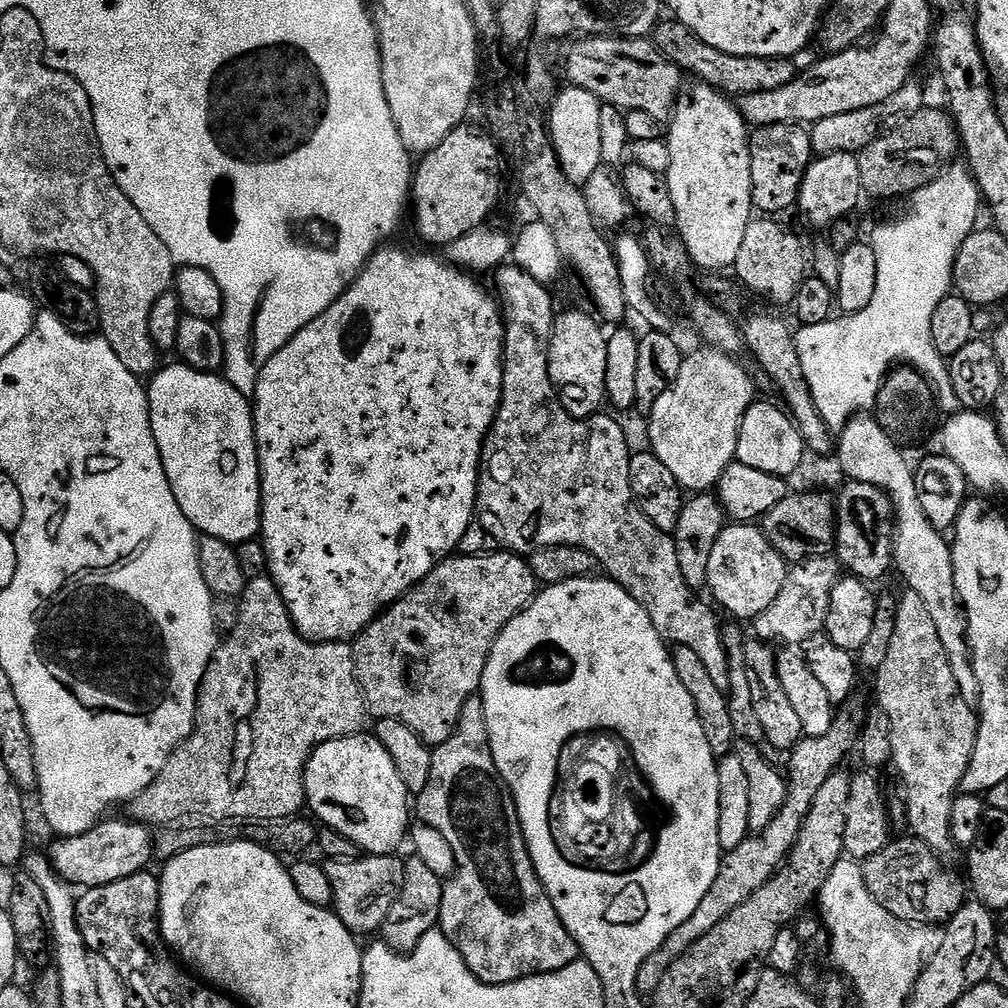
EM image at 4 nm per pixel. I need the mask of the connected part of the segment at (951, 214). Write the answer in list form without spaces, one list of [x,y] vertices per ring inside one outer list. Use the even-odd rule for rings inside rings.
[[[949,167],[935,178],[929,179],[925,188],[914,193],[911,201],[913,204],[909,206],[905,216],[878,225],[876,233],[870,237],[879,264],[878,286],[874,290],[874,298],[870,298],[870,306],[866,306],[866,310],[861,312],[841,315],[841,320],[833,318],[821,324],[803,325],[795,333],[798,358],[802,358],[802,368],[816,409],[833,430],[843,429],[853,416],[867,413],[875,405],[886,377],[901,362],[924,373],[931,381],[938,393],[938,404],[940,400],[945,413],[952,414],[957,411],[958,401],[956,391],[952,388],[952,373],[945,357],[936,351],[932,323],[934,310],[938,310],[938,302],[942,302],[942,298],[946,298],[953,291],[956,256],[959,255],[966,238],[977,227],[976,219],[980,216],[982,197],[971,171],[967,167],[956,167]]]

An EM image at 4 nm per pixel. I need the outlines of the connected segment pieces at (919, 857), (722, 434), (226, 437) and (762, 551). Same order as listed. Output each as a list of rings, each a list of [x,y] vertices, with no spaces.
[[[893,839],[880,853],[863,861],[866,886],[876,901],[898,919],[914,924],[943,925],[964,907],[964,884],[923,840],[907,839]]]
[[[711,346],[701,349],[685,355],[678,378],[654,402],[647,417],[650,451],[674,474],[681,488],[692,494],[719,485],[724,471],[736,460],[740,426],[756,396],[751,374],[735,355]]]
[[[175,362],[169,368],[161,367],[159,371],[151,377],[152,385],[147,385],[148,408],[152,411],[152,429],[156,434],[156,441],[160,450],[160,456],[164,459],[164,469],[168,475],[170,486],[174,490],[174,498],[178,498],[178,506],[182,514],[196,529],[197,533],[204,536],[213,536],[222,542],[233,546],[241,546],[247,540],[252,540],[261,535],[262,532],[262,495],[260,493],[260,449],[256,441],[256,421],[254,419],[254,408],[249,397],[239,392],[234,385],[223,375],[215,372],[199,372],[190,365],[183,362]]]
[[[732,522],[718,534],[718,542],[714,542],[706,588],[712,591],[711,599],[732,615],[729,617],[752,622],[770,606],[770,602],[774,602],[774,598],[778,598],[778,590],[782,590],[786,582],[789,567],[789,561],[780,555],[775,543],[755,523]]]

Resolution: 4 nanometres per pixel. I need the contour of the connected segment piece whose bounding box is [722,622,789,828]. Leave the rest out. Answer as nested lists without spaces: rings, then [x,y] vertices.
[[[728,622],[723,625],[722,633],[724,638],[725,652],[728,654],[729,671],[728,682],[730,691],[727,693],[728,705],[730,706],[731,722],[734,723],[736,739],[739,740],[736,746],[736,755],[742,760],[749,779],[749,799],[751,822],[755,827],[763,828],[777,815],[788,797],[789,779],[761,754],[759,748],[752,742],[742,740],[760,740],[764,737],[761,722],[758,721],[757,711],[754,710],[754,700],[750,694],[750,678],[748,667],[744,664],[744,642],[746,633],[741,625],[736,622]]]

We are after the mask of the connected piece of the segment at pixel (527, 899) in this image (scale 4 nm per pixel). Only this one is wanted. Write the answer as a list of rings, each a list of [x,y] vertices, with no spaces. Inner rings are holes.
[[[479,695],[471,696],[466,702],[456,733],[446,742],[432,748],[430,782],[426,782],[426,790],[415,797],[414,812],[420,824],[430,825],[452,843],[458,857],[458,871],[444,886],[439,927],[459,949],[468,968],[477,978],[484,984],[513,984],[527,976],[557,972],[581,959],[582,953],[576,939],[562,922],[532,864],[516,800],[494,762],[492,744],[488,740],[484,701]],[[506,828],[512,828],[512,862],[506,862],[508,858],[504,856],[504,850],[498,850],[498,854],[492,856],[492,846],[504,846],[508,838]]]

